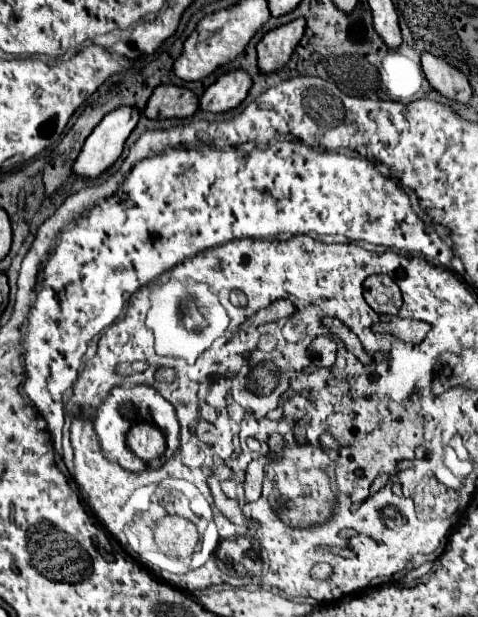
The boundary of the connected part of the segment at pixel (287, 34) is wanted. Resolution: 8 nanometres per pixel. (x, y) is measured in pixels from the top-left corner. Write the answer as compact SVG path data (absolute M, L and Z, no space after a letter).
M298 17L292 23L270 29L258 43L258 67L262 73L272 73L286 65L298 41L304 35L306 19Z

